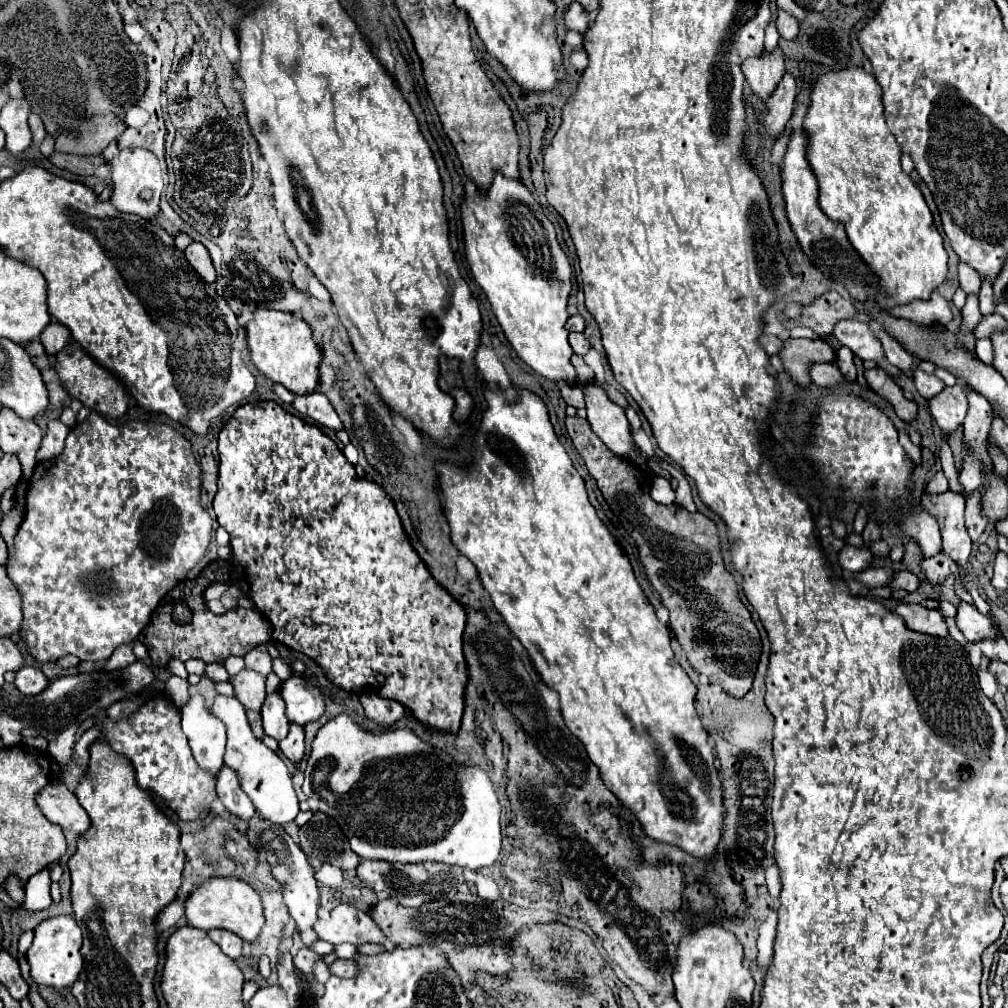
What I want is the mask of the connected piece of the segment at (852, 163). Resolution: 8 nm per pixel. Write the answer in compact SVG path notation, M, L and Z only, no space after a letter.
M850 67L850 69L842 69L842 71L830 71L826 75L822 75L814 85L812 85L812 91L810 91L810 107L806 111L806 117L804 117L804 133L808 135L808 149L806 149L806 159L818 179L818 187L820 187L820 207L822 211L832 219L832 221L842 221L844 227L846 227L846 233L848 233L848 239L852 243L852 247L862 255L862 259L870 265L870 269L880 277L880 285L884 291L888 291L888 301L882 301L880 299L880 305L906 305L914 299L928 299L930 293L946 279L946 263L948 263L948 253L942 245L942 237L938 233L938 229L934 227L934 217L924 201L924 195L922 191L912 183L912 179L900 169L900 147L894 139L894 135L888 131L886 127L886 121L884 121L884 113L882 113L882 89L880 85L876 83L874 75L866 73L864 69L860 67Z

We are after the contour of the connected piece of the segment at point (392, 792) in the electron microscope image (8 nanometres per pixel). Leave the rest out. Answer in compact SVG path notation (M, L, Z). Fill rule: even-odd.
M338 715L332 721L328 721L316 735L312 743L312 753L308 757L308 765L304 771L304 785L302 791L306 797L316 797L320 801L318 809L328 813L338 821L342 827L344 835L350 839L350 847L356 855L362 859L378 859L386 863L420 863L420 861L430 861L430 863L448 863L448 865L458 865L462 869L472 869L478 871L482 867L488 867L496 861L500 853L500 805L498 797L494 793L494 787L488 779L488 775L480 767L466 767L454 763L454 759L438 747L432 747L418 739L410 729L396 729L396 731L386 731L386 733L368 733L360 729L348 715Z

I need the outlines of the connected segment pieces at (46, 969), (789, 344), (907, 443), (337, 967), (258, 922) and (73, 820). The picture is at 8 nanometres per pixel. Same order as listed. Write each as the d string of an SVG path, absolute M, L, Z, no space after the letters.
M58 915L58 917L50 917L50 919L42 921L34 929L34 941L32 941L30 949L26 951L32 979L38 985L48 985L48 987L56 987L56 989L70 987L78 979L78 973L84 965L80 947L82 947L82 931L72 917Z
M786 339L778 353L786 373L792 375L800 385L810 383L808 363L812 361L834 361L832 347L822 339Z
M900 431L900 443L902 443L902 447L906 449L906 453L914 459L914 463L920 465L920 451L922 451L922 447L920 447L920 445L914 445L914 443L910 441L910 437L908 437L906 431Z
M336 959L336 961L330 963L328 967L330 967L330 973L336 975L336 977L354 977L356 971L358 971L354 959L348 959L348 961L344 961L344 959Z
M212 877L204 881L198 889L194 889L186 899L186 919L188 919L188 925L204 931L216 929L216 927L228 929L240 935L246 943L252 943L264 925L258 893L248 883L238 881L234 877Z
M50 781L36 795L36 805L44 813L44 817L48 817L52 823L60 825L66 831L76 831L82 835L90 827L88 813L62 781Z

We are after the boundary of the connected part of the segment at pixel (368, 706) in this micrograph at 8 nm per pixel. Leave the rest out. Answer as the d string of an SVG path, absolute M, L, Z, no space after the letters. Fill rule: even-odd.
M366 693L360 695L360 703L366 711L366 717L382 727L390 727L396 721L400 721L404 717L404 707L396 701L388 701L378 697L376 693Z

